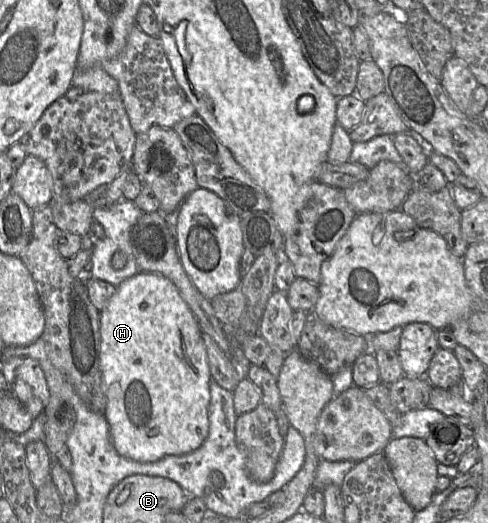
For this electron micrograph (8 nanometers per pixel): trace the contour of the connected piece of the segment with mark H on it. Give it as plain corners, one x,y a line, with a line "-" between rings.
140,271
117,286
116,292
100,312
100,369
107,397
104,416
109,424
112,443
121,456
142,463
155,462
168,455
188,454
203,444
209,431
208,409
211,374
207,351
202,338
202,330
195,315
169,278
159,273

